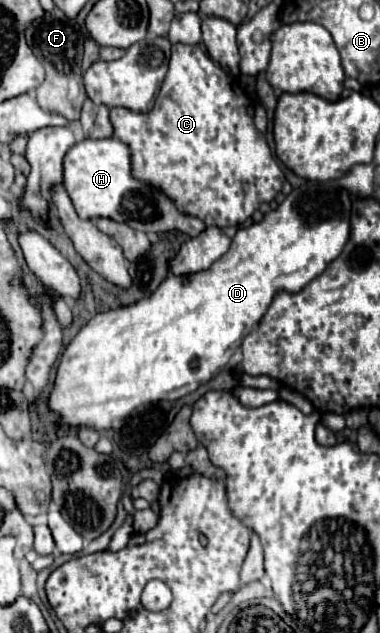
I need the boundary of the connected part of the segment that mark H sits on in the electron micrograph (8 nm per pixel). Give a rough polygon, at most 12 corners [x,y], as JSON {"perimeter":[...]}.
{"perimeter":[[115,136],[63,158],[63,186],[81,218],[141,232],[207,226],[131,176]]}

